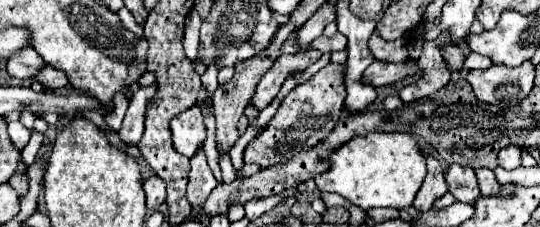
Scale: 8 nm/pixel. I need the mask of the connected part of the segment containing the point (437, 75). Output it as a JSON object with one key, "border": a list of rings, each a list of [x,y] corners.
{"border":[[[441,33],[435,41],[423,43],[421,57],[417,61],[419,69],[421,69],[421,77],[419,77],[419,81],[415,81],[399,91],[401,101],[411,103],[415,99],[429,97],[431,93],[439,91],[443,85],[447,85],[447,81],[451,79],[451,73],[441,55],[441,49],[439,49],[443,45],[449,45],[449,33]]]}

